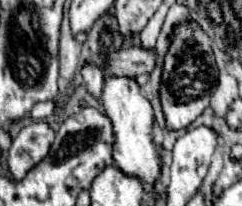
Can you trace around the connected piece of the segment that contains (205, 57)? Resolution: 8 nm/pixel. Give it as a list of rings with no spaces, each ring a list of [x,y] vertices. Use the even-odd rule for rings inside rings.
[[[184,24],[176,28],[172,34],[172,44],[168,48],[168,54],[164,58],[162,88],[160,88],[160,98],[168,128],[170,130],[186,128],[196,116],[200,116],[202,110],[210,104],[210,100],[200,100],[200,98],[208,98],[216,82],[218,82],[218,60],[210,36],[198,24]]]

